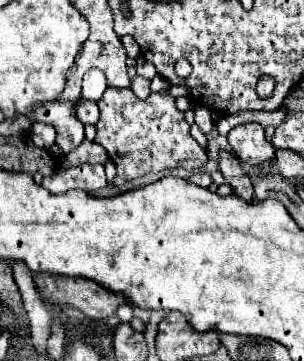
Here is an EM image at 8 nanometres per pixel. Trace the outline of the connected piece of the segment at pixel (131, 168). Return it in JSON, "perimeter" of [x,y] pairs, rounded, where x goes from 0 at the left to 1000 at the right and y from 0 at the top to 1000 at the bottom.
{"perimeter":[[[355,241],[322,280],[329,335],[316,341],[316,396],[336,402],[355,435],[375,446],[388,479],[375,512],[395,518],[474,479],[553,474],[579,463],[651,468],[684,446],[678,418],[632,385],[625,346],[605,313],[579,296],[572,269],[553,252],[493,258],[480,274],[454,274],[428,241],[375,247]]]}

